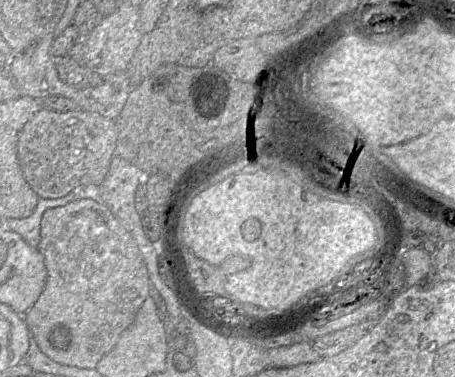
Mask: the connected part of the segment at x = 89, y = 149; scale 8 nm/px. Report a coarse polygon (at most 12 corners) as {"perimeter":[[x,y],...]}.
{"perimeter":[[42,107],[18,137],[39,198],[104,180],[117,123]]}

